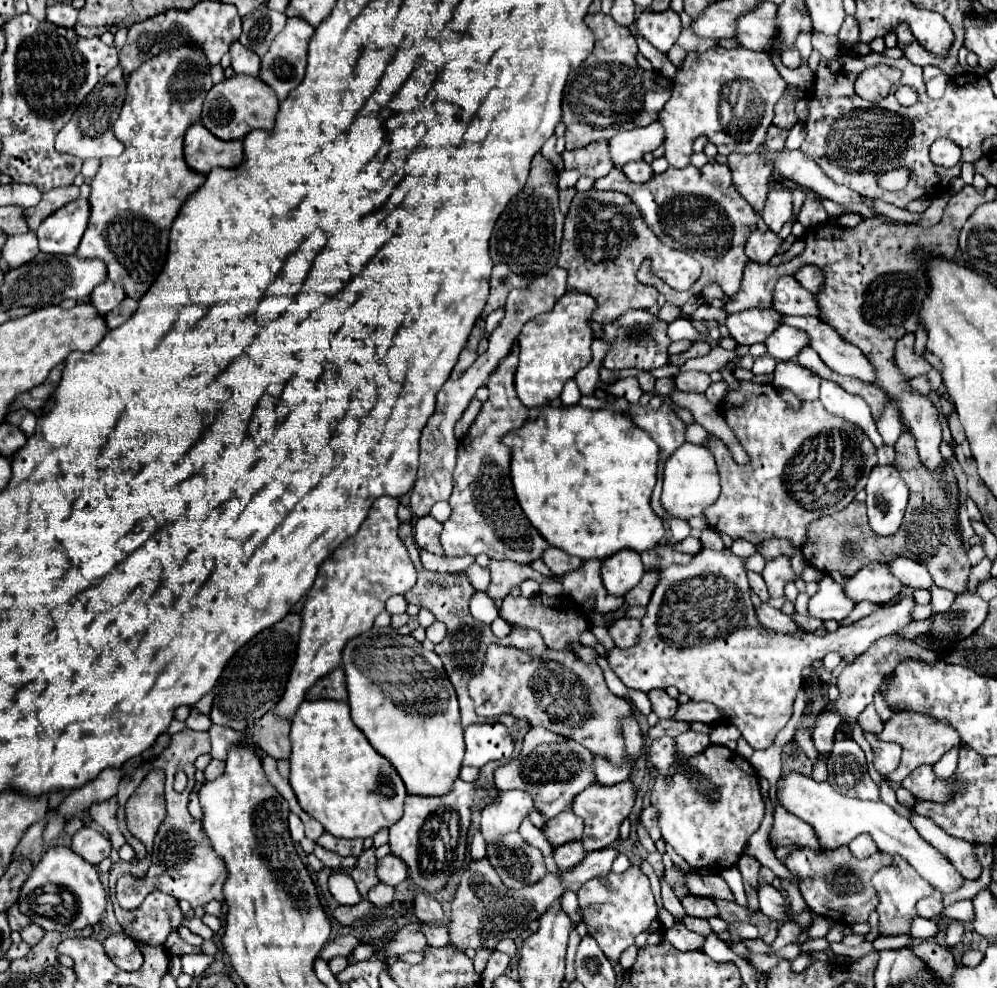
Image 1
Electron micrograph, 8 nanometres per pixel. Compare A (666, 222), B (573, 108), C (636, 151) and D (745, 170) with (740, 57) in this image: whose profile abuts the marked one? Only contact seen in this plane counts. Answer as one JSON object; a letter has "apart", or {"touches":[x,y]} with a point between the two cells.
{"A":{"touches":[679,167]},"B":{"touches":[666,101]},"C":{"touches":[662,130]},"D":{"touches":[743,153]}}

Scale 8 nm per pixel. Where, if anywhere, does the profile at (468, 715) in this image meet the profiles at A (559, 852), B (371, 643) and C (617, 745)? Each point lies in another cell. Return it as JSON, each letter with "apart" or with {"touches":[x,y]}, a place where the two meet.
{"A":"apart","B":{"touches":[445,671]},"C":{"touches":[470,677]}}

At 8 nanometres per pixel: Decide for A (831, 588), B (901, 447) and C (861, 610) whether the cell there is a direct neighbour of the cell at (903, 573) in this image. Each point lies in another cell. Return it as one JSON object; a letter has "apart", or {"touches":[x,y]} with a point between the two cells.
{"A":"apart","B":{"touches":[917,563]},"C":"apart"}

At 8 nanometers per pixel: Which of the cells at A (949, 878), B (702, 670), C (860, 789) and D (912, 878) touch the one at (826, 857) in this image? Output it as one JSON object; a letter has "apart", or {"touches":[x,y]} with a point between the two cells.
{"A":{"touches":[835,848]},"B":"apart","C":"apart","D":{"touches":[873,886]}}

